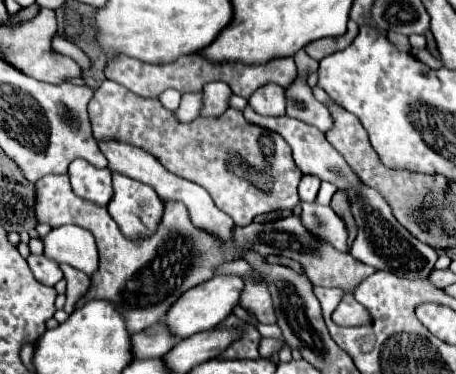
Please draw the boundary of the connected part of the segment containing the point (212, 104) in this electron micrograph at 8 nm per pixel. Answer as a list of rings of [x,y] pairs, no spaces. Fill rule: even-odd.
[[[214,81],[204,87],[204,109],[200,115],[222,115],[228,109],[232,91],[226,83]]]

